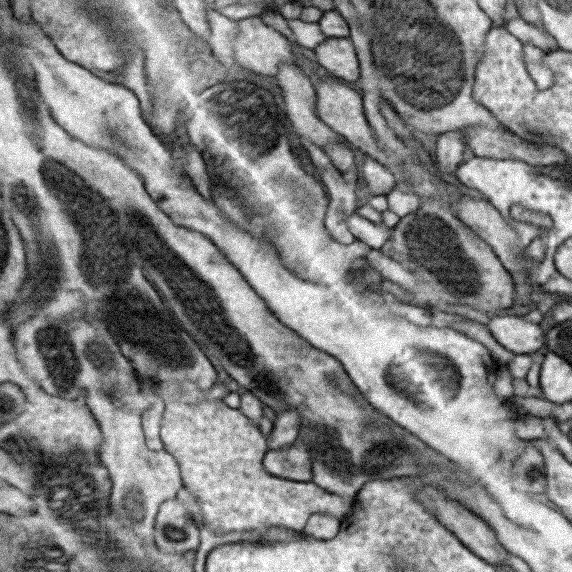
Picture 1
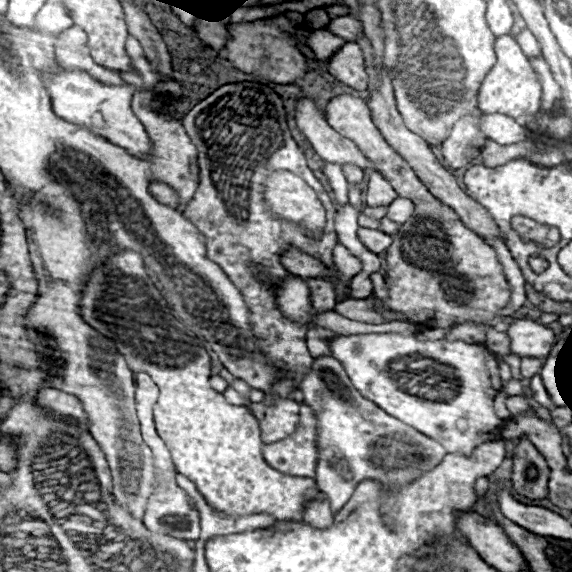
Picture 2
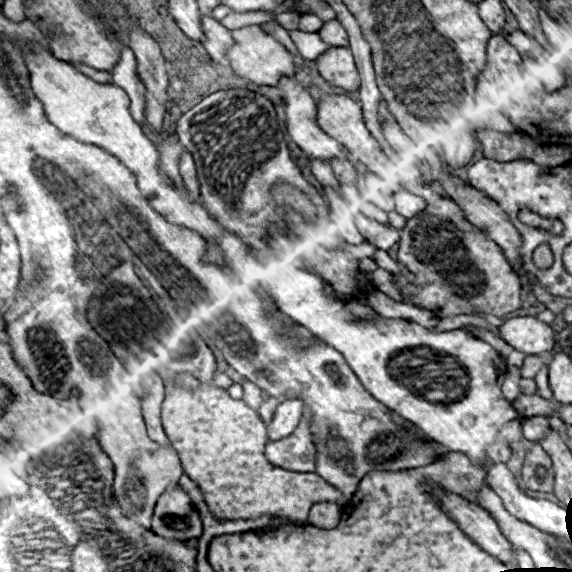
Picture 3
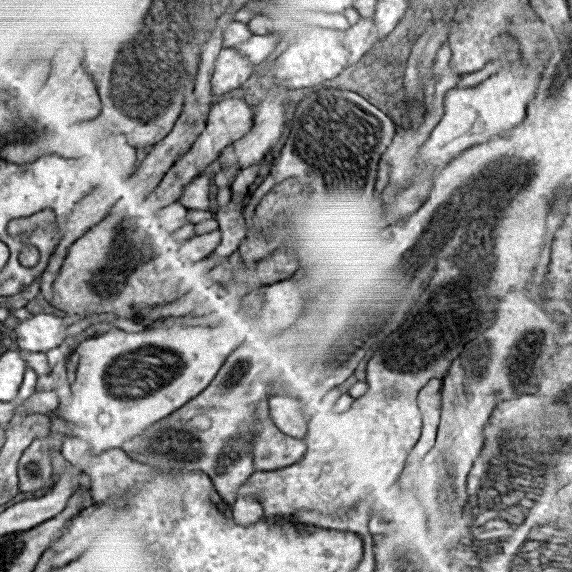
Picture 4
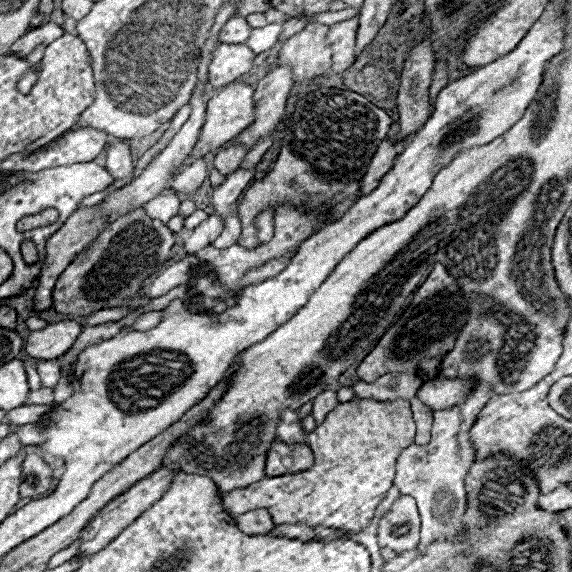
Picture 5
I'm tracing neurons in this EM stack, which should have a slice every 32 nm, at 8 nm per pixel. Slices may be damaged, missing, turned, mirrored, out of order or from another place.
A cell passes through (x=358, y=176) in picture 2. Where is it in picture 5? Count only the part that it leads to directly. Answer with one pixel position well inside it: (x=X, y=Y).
(x=226, y=160)

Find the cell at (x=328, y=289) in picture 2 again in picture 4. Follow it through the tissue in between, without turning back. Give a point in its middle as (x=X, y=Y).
(x=251, y=303)

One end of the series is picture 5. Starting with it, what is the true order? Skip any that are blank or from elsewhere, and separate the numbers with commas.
5, 1, 3, 4, 2

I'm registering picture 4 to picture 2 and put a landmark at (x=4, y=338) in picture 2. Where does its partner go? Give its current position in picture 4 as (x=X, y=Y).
(x=571, y=344)

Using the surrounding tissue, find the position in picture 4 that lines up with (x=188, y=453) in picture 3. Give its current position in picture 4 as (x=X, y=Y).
(x=392, y=464)

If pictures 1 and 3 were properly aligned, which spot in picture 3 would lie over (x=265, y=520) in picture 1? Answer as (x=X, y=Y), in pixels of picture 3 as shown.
(x=266, y=511)

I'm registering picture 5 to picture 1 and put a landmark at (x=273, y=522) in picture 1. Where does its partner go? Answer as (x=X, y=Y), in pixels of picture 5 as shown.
(x=302, y=517)

